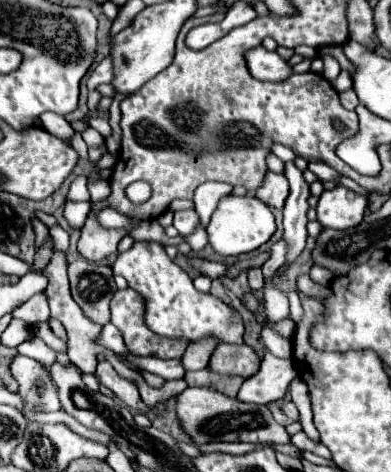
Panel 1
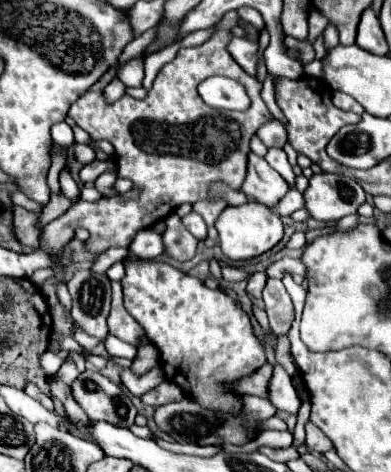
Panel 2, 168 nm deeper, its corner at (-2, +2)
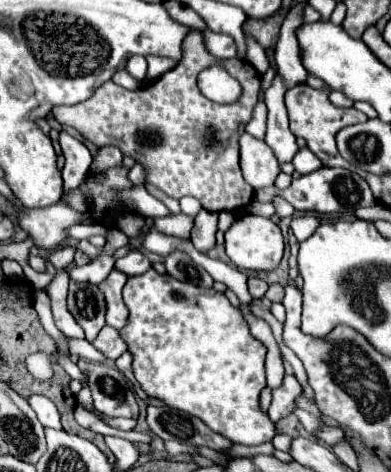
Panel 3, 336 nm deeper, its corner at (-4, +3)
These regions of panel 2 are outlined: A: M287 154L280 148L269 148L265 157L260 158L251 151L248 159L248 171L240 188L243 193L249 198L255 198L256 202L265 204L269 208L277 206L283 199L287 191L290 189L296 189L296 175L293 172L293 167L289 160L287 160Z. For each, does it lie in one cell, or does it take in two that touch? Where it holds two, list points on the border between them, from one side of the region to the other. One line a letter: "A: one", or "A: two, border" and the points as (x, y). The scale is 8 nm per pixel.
A: two, border (264, 157), (278, 173), (290, 188)

